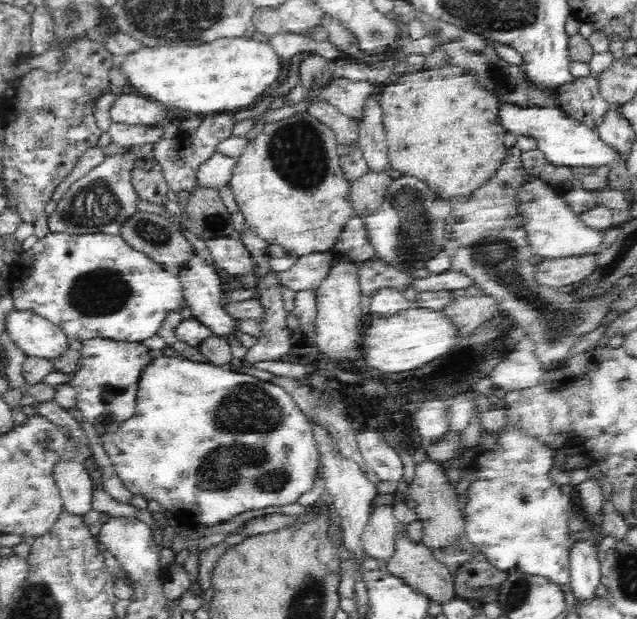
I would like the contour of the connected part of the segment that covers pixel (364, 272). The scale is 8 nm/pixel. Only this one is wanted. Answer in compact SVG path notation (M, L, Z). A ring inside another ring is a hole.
M374 254L358 267L358 276L361 294L371 297L385 288L403 291L413 280L407 271L395 270L395 267L381 262Z

